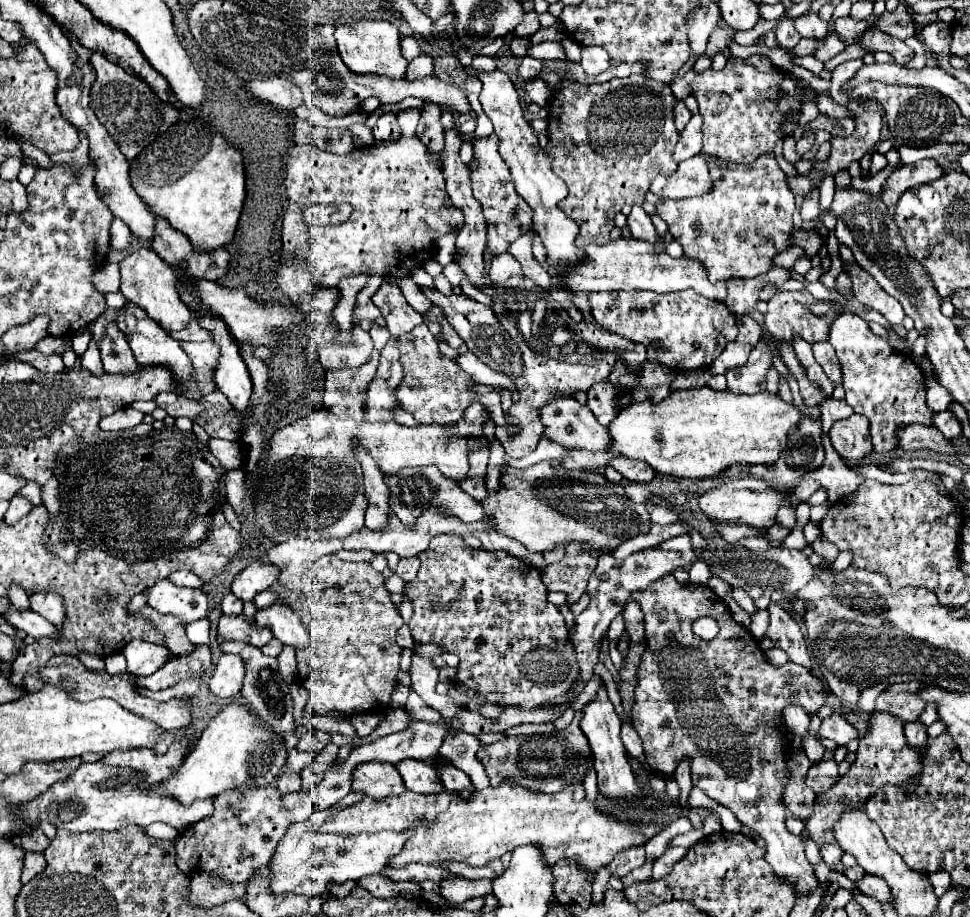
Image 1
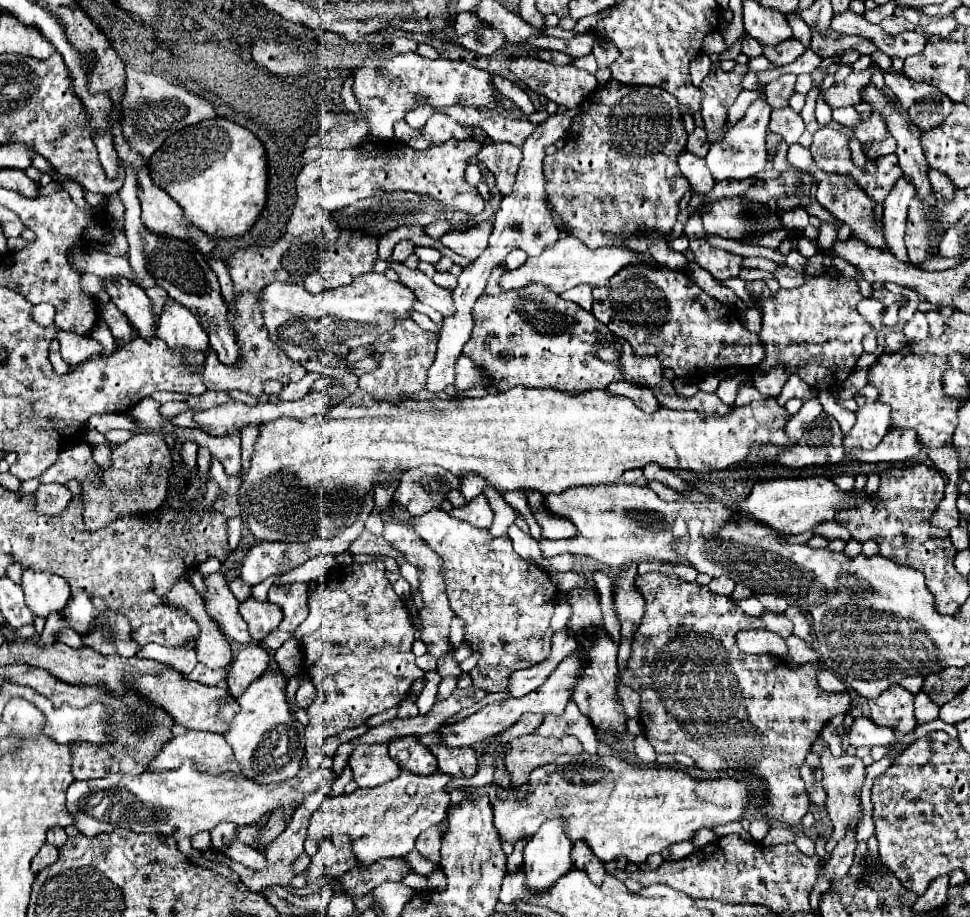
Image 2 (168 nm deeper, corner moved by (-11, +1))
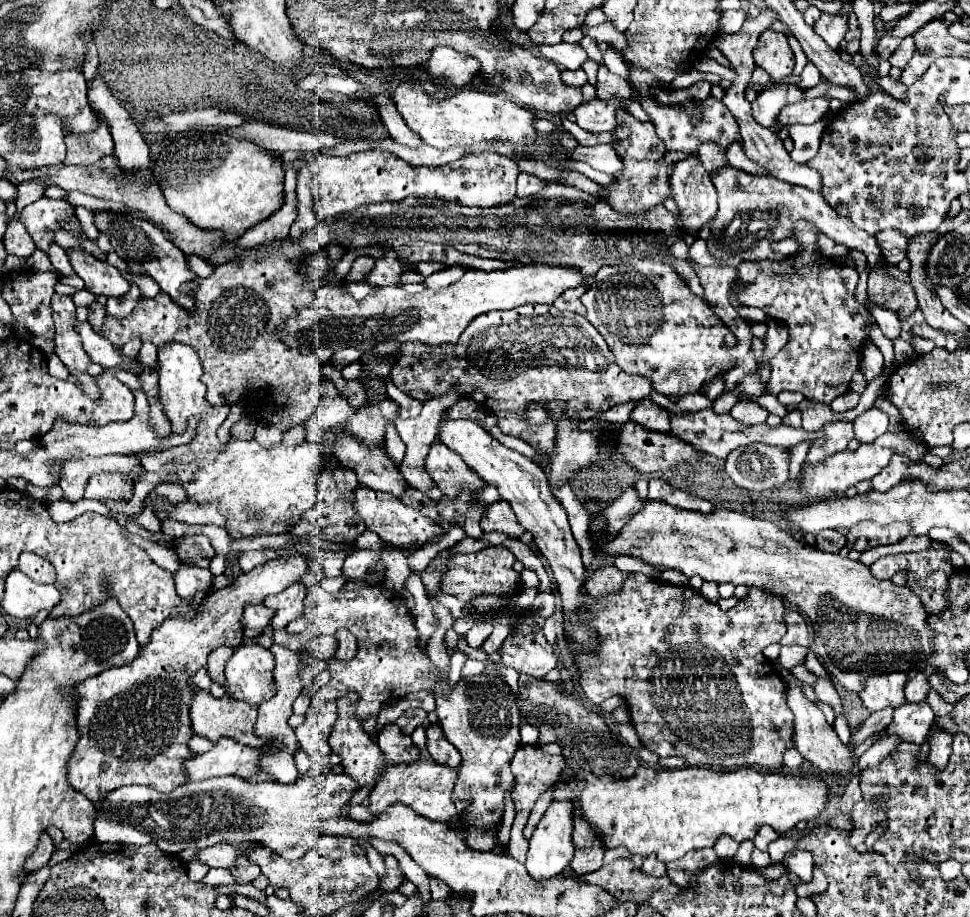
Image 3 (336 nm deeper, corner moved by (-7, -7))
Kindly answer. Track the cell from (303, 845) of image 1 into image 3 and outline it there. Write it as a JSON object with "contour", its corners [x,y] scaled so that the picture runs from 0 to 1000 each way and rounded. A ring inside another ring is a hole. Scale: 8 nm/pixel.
{"contour":[[[436,824],[436,829],[432,829],[432,833],[428,833],[428,838],[401,835],[397,840],[395,851],[382,862],[378,881],[385,890],[391,890],[391,888],[399,885],[405,877],[413,875],[442,894],[465,896],[471,888],[475,888],[481,881],[481,877],[477,877],[477,872],[473,872],[473,875],[465,872],[467,857],[469,857],[469,840],[455,835],[455,833],[448,833],[444,829],[444,824]]]}

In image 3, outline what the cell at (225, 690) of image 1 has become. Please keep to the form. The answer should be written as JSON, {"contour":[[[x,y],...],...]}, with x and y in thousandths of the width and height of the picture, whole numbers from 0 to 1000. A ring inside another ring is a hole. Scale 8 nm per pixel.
{"contour":[[[248,702],[232,726],[232,755],[240,763],[269,768],[282,757],[279,742],[284,720],[267,702]]]}

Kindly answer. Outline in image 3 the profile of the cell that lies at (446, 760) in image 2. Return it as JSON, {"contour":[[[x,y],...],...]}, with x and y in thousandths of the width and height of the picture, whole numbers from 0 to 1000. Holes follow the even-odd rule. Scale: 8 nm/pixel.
{"contour":[[[442,790],[440,792],[440,820],[451,833],[473,838],[475,822],[469,818],[469,814],[465,809],[461,809],[453,790]]]}

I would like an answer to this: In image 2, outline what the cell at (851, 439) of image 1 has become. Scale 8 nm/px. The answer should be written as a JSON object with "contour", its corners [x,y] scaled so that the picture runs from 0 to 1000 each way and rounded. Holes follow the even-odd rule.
{"contour":[[[894,438],[881,451],[884,451],[884,460],[877,473],[871,475],[869,480],[871,491],[875,489],[900,491],[919,467],[919,456],[916,456],[919,447],[914,445],[914,441]]]}

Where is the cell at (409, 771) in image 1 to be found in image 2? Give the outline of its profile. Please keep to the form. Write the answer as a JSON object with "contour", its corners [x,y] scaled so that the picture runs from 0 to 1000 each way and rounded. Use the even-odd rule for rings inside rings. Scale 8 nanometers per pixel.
{"contour":[[[428,803],[407,805],[401,811],[401,824],[413,838],[418,838],[418,840],[422,840],[426,844],[442,846],[442,844],[451,842],[448,824],[444,824],[442,816],[436,816],[436,811],[432,811],[432,807],[428,807]]]}

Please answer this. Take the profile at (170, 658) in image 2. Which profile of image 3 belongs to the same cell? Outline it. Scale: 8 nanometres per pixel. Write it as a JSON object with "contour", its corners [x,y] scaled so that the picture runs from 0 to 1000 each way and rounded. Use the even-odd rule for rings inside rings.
{"contour":[[[207,728],[207,731],[203,731],[199,737],[197,737],[197,744],[205,750],[205,752],[215,752],[215,748],[218,748],[218,739],[213,737],[213,731],[211,728]]]}

